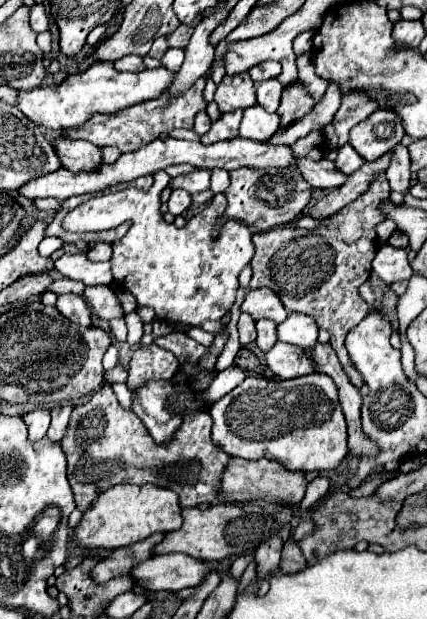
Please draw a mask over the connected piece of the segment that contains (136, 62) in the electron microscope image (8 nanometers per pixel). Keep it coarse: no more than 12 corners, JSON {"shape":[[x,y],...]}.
{"shape":[[127,55],[115,61],[117,71],[143,71],[143,59]]}

